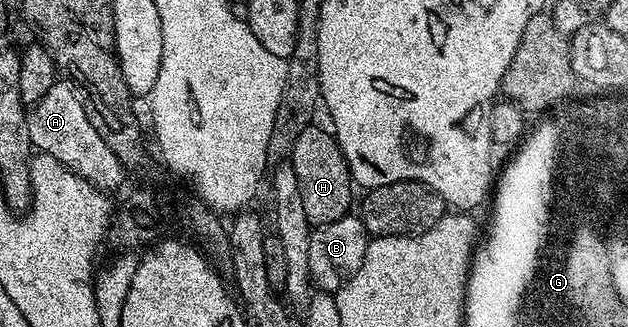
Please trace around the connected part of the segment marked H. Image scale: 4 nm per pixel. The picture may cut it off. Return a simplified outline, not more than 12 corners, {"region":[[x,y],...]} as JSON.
{"region":[[306,127],[289,156],[305,217],[352,210],[351,171],[334,134]]}

